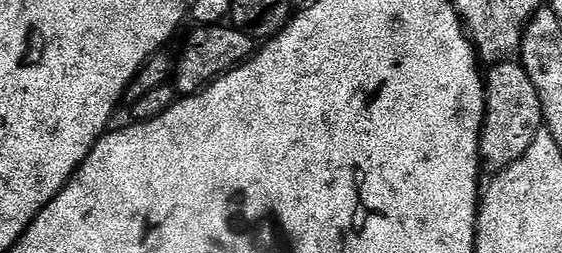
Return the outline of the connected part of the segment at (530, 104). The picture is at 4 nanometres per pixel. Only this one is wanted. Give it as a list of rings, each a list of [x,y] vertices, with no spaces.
[[[520,60],[498,61],[490,69],[493,70],[487,73],[484,78],[485,126],[481,129],[481,159],[488,168],[490,165],[493,171],[500,171],[518,161],[527,151],[527,147],[531,147],[531,143],[535,143],[535,139],[543,131],[543,122],[539,107],[539,95],[535,92],[535,83],[531,83],[531,79],[524,67],[521,66]]]

